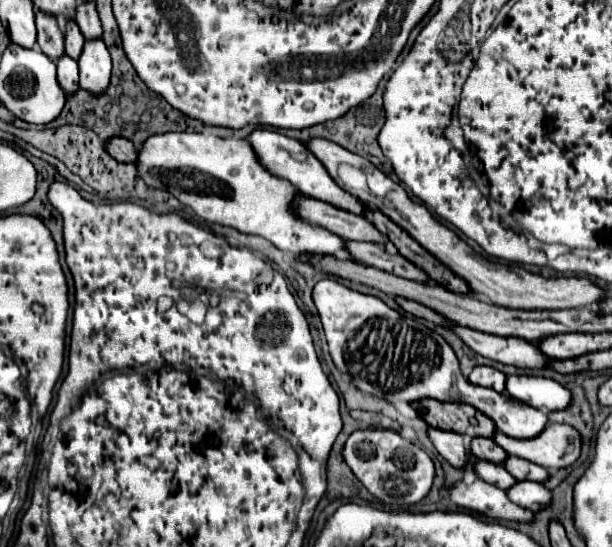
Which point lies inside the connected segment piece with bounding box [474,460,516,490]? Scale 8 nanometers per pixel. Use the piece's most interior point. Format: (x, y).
(489, 472)

